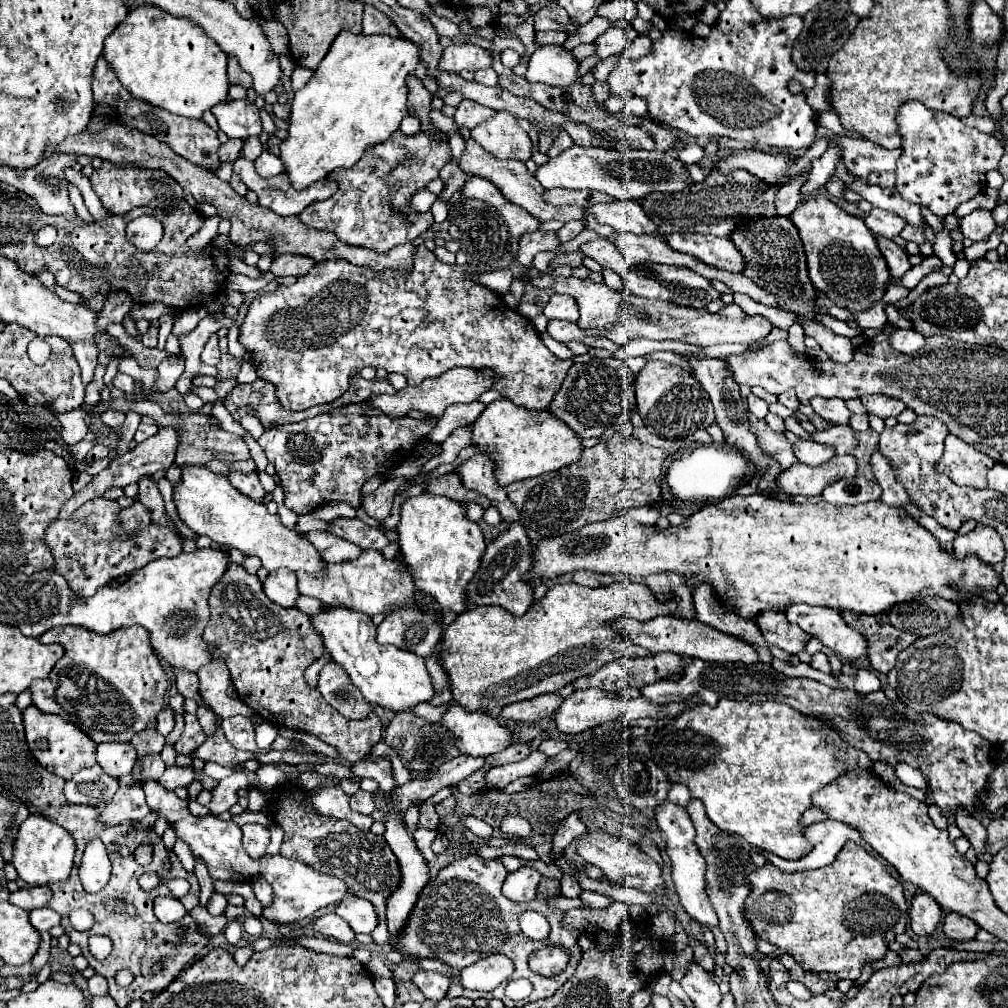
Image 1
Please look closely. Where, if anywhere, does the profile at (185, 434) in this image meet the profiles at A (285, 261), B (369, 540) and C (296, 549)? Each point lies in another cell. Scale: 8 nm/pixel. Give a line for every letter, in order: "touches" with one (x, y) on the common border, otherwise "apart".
A: apart
B: apart
C: touches (193, 463)

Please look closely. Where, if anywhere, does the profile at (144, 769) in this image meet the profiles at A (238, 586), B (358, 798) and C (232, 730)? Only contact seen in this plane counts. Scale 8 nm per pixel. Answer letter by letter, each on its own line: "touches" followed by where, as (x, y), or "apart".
A: apart
B: apart
C: apart

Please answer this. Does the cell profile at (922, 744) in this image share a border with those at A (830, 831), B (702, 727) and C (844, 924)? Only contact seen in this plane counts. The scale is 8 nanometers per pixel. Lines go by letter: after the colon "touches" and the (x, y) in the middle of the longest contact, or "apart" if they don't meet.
A: apart
B: touches (752, 702)
C: apart

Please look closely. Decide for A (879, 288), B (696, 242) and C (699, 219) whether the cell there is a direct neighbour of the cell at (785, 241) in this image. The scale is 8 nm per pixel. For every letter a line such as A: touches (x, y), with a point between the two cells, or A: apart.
A: touches (804, 253)
B: touches (738, 252)
C: touches (749, 219)

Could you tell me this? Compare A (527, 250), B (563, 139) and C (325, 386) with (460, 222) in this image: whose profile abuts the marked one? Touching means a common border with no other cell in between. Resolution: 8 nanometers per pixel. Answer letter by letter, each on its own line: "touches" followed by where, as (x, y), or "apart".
A: touches (520, 238)
B: apart
C: touches (475, 266)

